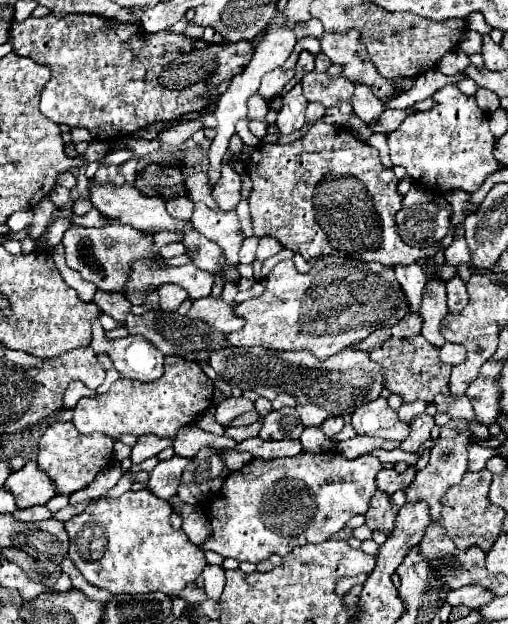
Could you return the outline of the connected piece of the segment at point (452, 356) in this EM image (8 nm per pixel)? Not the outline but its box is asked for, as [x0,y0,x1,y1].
[439,342,465,366]

